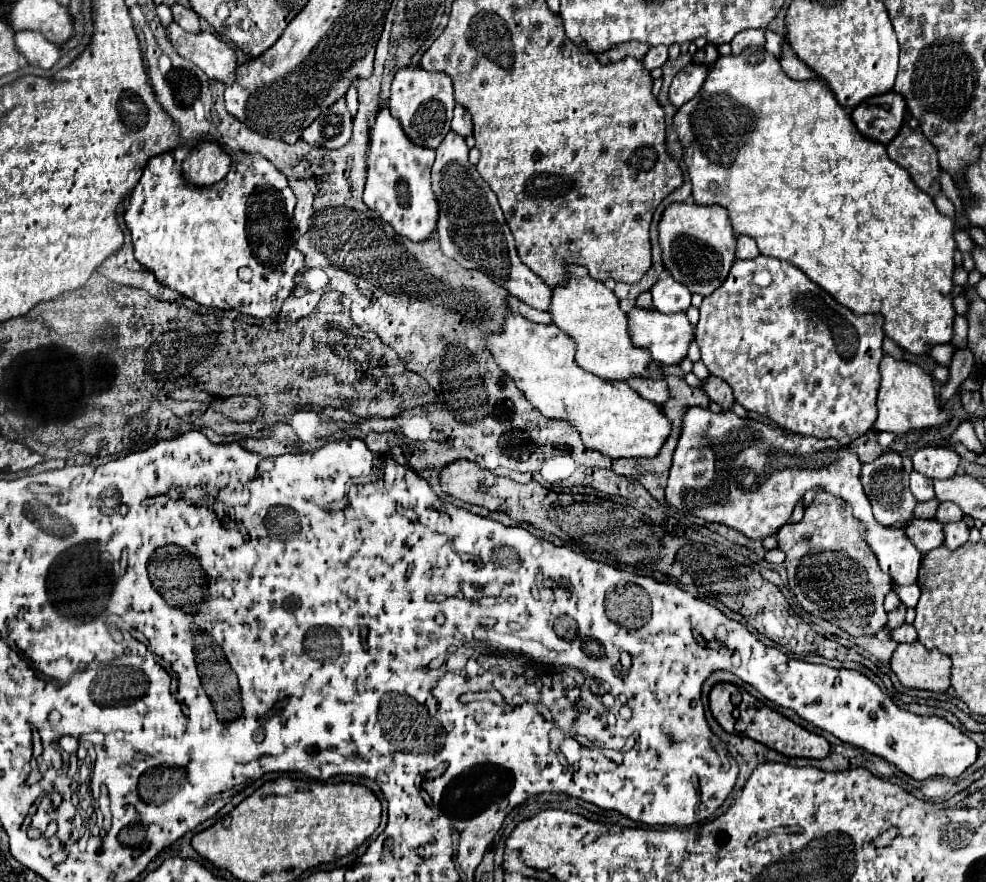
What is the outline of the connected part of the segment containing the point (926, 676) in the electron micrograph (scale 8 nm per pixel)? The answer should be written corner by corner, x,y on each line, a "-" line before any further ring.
919,641
895,649
891,671
903,687
943,693
951,685
951,659
937,649
925,649

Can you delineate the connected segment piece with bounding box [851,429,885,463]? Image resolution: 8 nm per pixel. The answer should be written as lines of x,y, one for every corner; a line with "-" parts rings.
871,429
871,431
867,431
861,437
857,437
851,443
853,445
853,451
857,451
857,455
859,455
859,459
863,463
869,463
869,461
873,461
873,459
877,459
877,457
881,457
885,453
885,449
877,441
877,435
879,435
879,431

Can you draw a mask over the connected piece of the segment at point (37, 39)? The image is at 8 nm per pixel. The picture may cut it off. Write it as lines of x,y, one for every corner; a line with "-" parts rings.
19,31
15,33
15,49
27,59
29,65
51,69
59,59
59,45
49,43
37,31

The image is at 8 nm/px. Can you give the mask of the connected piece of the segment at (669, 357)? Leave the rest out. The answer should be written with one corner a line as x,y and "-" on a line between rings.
633,307
627,313
627,329
631,343
635,347
641,347
651,353
651,357
661,363
661,365
673,365
679,363
687,355
687,345
693,337
693,325
687,321
687,315
683,311
665,315
655,309
643,309
643,307

